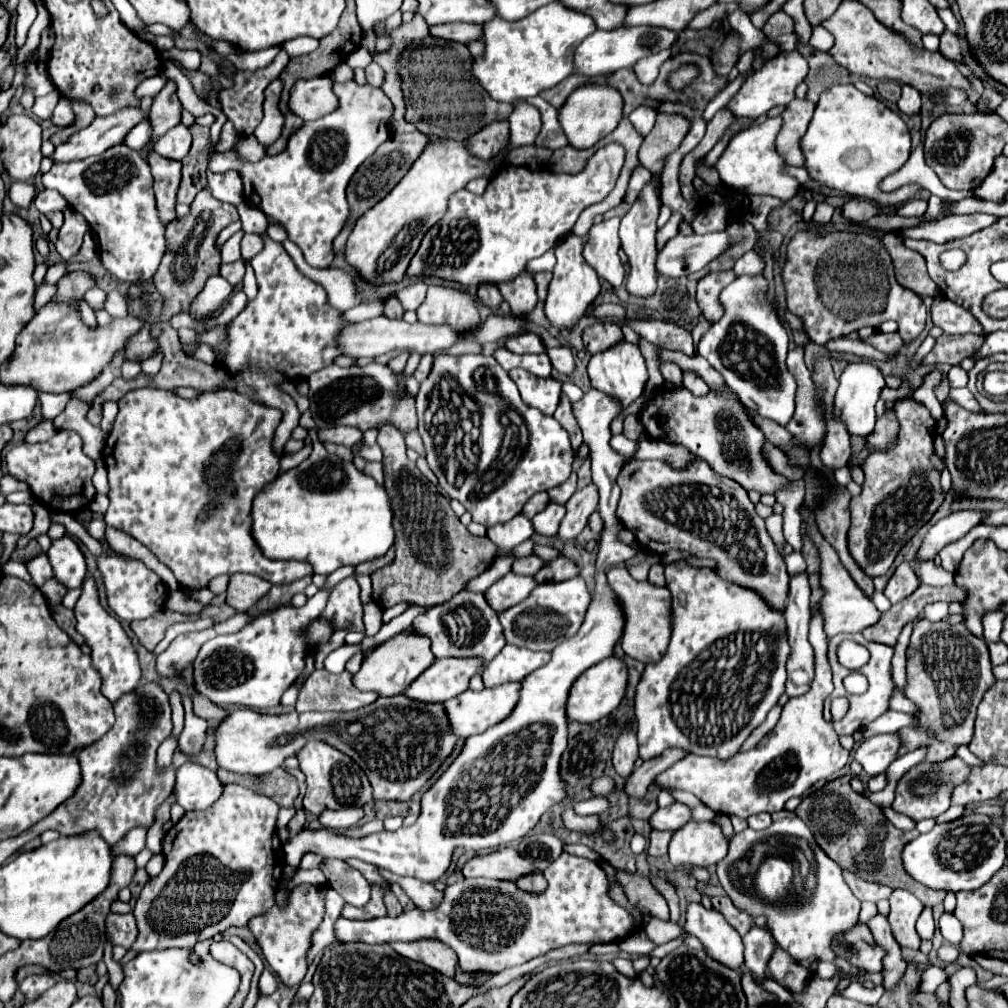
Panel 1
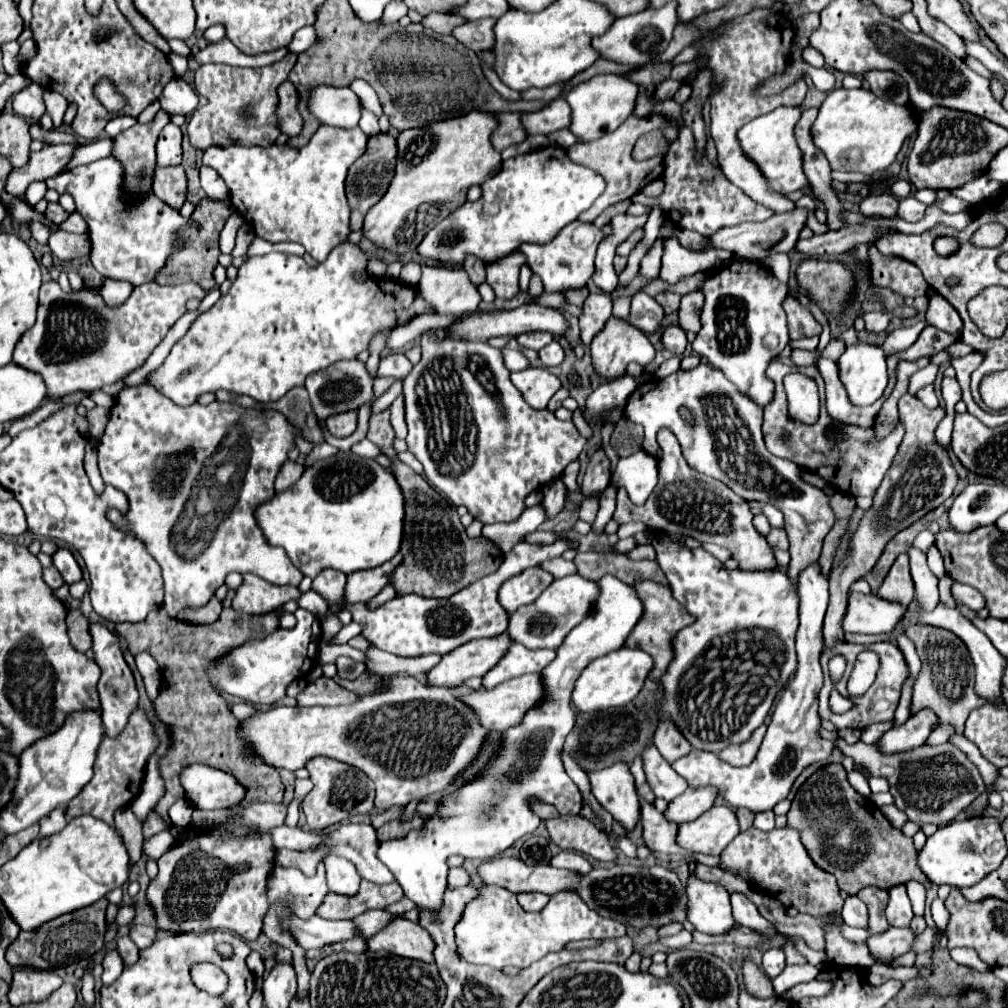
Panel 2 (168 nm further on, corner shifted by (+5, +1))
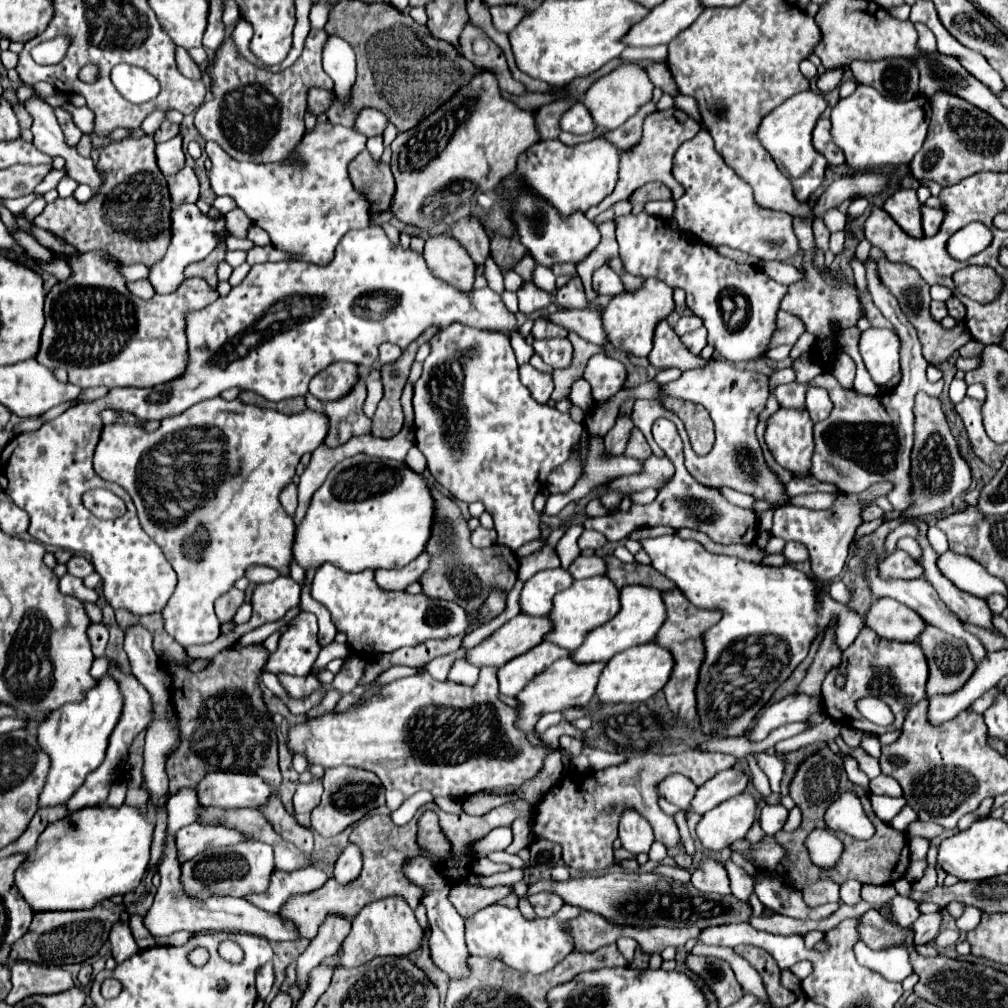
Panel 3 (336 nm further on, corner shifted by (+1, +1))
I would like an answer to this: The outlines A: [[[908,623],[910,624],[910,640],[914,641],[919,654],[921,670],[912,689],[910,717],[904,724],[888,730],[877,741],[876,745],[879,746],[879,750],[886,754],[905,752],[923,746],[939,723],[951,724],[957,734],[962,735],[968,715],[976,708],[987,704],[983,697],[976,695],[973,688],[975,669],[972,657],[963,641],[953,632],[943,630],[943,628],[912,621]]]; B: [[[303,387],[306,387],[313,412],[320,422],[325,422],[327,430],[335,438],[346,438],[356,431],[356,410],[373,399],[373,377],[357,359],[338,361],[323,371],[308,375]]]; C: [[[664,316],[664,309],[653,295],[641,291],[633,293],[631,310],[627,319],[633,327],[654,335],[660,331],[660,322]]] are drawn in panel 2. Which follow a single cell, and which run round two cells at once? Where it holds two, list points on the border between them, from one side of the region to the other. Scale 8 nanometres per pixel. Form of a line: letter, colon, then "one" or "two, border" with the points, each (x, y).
A: two, border (911, 713), (928, 707), (935, 714), (939, 722)
B: two, border (355, 410), (351, 409), (331, 414), (325, 421)
C: one

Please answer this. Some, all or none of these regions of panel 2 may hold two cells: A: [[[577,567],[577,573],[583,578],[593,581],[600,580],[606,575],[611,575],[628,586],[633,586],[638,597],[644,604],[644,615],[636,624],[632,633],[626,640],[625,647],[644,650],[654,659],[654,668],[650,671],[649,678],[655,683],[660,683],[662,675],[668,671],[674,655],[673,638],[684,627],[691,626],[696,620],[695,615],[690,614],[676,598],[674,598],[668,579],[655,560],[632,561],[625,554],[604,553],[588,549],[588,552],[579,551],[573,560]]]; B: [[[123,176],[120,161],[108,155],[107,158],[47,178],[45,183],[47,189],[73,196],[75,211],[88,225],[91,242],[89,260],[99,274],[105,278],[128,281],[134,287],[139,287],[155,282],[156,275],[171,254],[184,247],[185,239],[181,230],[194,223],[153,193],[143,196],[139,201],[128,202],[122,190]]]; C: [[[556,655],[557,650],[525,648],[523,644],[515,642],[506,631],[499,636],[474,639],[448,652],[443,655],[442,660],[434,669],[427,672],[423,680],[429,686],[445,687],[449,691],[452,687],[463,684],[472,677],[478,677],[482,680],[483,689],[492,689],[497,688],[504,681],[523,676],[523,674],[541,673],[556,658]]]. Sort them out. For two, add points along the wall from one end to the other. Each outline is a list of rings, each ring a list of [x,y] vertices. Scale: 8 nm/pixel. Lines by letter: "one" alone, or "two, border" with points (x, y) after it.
A: two, border (668, 585), (645, 579), (637, 582), (634, 586)
B: one
C: two, border (514, 642), (498, 661), (481, 679)

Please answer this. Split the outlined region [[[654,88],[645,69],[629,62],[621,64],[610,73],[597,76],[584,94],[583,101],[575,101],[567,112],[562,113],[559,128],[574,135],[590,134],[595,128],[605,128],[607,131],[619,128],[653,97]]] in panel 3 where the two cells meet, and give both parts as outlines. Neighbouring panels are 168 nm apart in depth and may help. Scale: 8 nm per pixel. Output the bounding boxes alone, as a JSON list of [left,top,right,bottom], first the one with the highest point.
[[583,62,654,131],[559,101,595,135]]

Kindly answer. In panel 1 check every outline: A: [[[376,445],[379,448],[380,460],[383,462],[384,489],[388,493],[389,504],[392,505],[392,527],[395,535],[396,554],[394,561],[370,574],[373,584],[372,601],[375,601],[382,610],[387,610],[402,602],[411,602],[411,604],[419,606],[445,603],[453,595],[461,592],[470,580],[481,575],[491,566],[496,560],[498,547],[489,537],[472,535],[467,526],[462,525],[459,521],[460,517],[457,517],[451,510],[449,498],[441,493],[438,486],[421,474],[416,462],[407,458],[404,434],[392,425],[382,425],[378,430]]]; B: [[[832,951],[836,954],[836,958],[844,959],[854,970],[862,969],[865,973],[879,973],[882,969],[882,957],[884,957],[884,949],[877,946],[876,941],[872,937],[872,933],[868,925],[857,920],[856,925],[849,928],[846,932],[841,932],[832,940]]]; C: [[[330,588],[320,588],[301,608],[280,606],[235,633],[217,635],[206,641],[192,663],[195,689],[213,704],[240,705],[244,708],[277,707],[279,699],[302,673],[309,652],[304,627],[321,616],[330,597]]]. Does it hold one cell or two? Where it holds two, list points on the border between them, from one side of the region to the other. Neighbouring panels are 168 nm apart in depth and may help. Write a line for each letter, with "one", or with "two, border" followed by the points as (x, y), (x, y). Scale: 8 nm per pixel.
A: one
B: one
C: one

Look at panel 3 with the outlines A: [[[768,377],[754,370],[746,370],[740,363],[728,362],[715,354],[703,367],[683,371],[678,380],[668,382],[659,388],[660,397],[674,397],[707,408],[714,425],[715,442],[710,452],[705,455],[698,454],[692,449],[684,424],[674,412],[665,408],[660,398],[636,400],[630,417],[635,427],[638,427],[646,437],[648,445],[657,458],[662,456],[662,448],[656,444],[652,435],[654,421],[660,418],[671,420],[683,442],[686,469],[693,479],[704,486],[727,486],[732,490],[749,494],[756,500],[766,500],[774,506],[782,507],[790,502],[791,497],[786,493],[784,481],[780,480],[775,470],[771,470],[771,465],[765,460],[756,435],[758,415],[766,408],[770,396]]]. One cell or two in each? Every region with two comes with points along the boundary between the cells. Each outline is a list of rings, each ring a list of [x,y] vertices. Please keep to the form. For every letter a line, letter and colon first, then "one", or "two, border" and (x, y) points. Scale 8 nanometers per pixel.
A: one

